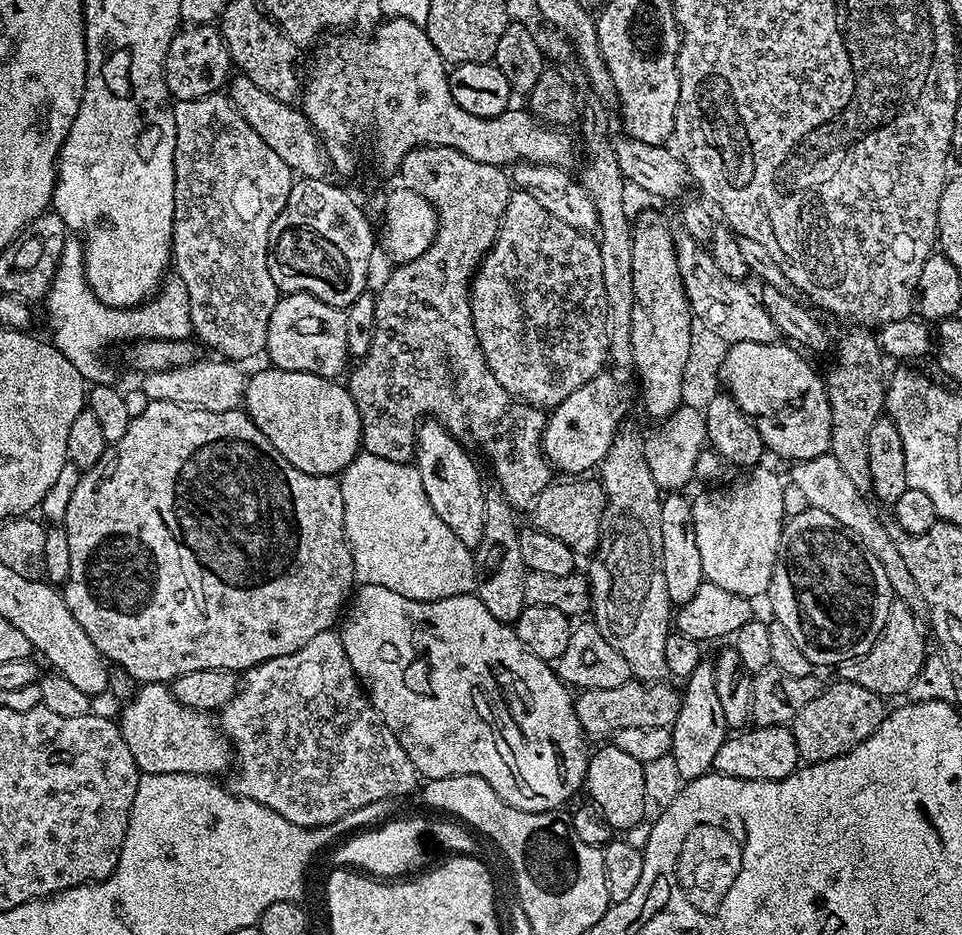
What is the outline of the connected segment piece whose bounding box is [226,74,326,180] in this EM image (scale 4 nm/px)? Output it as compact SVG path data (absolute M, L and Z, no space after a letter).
M239 74L233 75L227 81L226 95L240 111L245 122L252 127L254 134L258 134L258 138L262 138L262 142L266 142L266 146L270 146L270 150L274 150L274 154L278 154L278 158L282 158L282 162L286 162L286 166L290 166L297 177L305 180L325 179L324 146L320 143L316 131L312 129L312 123L299 107L283 104L266 94L266 90L258 90L254 82Z

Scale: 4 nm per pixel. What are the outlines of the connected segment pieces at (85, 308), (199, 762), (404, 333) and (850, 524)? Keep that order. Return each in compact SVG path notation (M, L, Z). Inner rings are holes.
M76 238L64 241L56 273L48 288L47 304L51 343L72 363L81 378L92 384L113 383L111 366L100 361L100 351L111 344L124 346L133 340L187 340L193 335L186 282L182 282L180 276L165 275L155 295L134 308L111 308L90 290L84 276L84 249Z
M167 683L145 684L137 687L136 695L125 708L128 709L118 716L120 732L124 736L126 746L132 748L134 762L141 773L194 774L195 776L215 777L216 772L227 773L229 771L234 760L234 753L231 743L220 731L217 721L207 712L196 712L193 708L182 706L182 702L174 698L172 689Z
M430 146L429 148L410 150L402 158L398 169L399 176L399 183L403 188L414 190L414 194L422 194L422 198L426 198L426 202L430 202L435 208L436 233L434 234L434 242L428 247L426 254L422 254L405 264L397 264L391 269L393 272L389 274L388 281L381 286L380 292L378 291L376 296L376 333L370 342L370 350L357 363L360 365L352 373L350 373L351 371L347 373L347 376L349 376L348 380L346 379L346 387L349 394L354 398L354 406L358 406L358 414L360 415L360 443L363 451L374 454L378 458L386 458L390 462L407 464L414 456L418 425L422 418L433 416L454 439L459 440L465 446L471 446L473 449L476 447L482 455L488 456L489 462L492 463L492 472L496 475L497 486L495 487L500 495L513 509L527 509L532 501L536 499L536 496L542 494L542 490L553 483L554 480L553 469L541 451L541 433L544 430L546 416L541 409L534 408L522 400L517 400L494 378L494 374L482 354L480 343L476 338L476 331L472 325L472 302L470 299L470 281L474 275L474 270L480 267L481 260L492 249L492 244L496 240L496 232L500 228L500 219L510 195L509 177L503 167L487 164L486 162L474 162L474 158L466 158L466 154L446 146ZM420 180L428 180L428 184L436 184L436 192L432 192L432 196L428 196L428 192L424 192L424 188L420 188Z
M825 454L818 458L793 463L791 468L792 484L804 495L803 503L807 507L822 510L822 514L830 514L834 522L838 522L851 536L856 537L867 555L882 562L882 570L886 570L886 578L892 587L893 597L904 602L912 602L912 599L915 601L919 597L918 586L915 585L913 575L909 573L905 560L898 552L898 546L890 538L885 521L880 521L872 513L872 508L868 505L869 497L850 482L849 475L838 466L835 458Z

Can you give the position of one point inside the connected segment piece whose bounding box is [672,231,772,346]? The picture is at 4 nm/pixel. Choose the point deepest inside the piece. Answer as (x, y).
(727, 307)

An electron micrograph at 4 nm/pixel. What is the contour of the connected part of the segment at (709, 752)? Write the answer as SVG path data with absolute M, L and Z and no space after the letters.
M704 662L694 670L694 674L688 676L682 688L678 718L670 729L671 754L678 768L678 774L684 782L697 780L699 776L707 776L713 771L714 754L718 754L718 746L722 746L722 742L730 732L726 718L722 714L721 703L718 702L712 670L713 665Z

